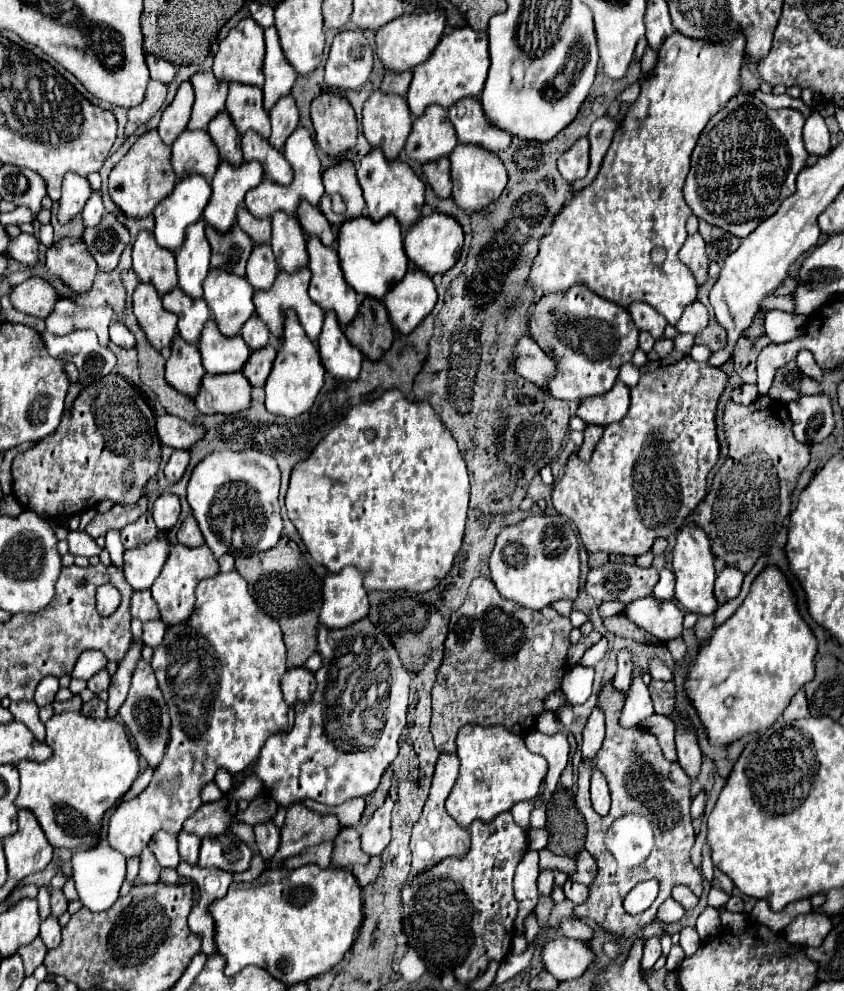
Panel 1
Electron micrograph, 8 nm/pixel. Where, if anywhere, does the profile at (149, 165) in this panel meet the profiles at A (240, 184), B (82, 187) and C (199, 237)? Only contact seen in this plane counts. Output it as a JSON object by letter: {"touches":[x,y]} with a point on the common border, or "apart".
{"A":"apart","B":"apart","C":"apart"}

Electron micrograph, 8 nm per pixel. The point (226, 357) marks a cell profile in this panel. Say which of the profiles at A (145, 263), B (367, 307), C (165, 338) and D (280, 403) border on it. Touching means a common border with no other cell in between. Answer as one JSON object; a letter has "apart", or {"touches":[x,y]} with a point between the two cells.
{"A":"apart","B":"apart","C":"apart","D":"apart"}

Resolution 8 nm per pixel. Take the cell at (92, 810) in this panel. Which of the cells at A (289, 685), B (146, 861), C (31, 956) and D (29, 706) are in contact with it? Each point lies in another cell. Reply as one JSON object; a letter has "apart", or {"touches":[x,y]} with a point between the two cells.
{"A":"apart","B":"apart","C":"apart","D":{"touches":[45,731]}}

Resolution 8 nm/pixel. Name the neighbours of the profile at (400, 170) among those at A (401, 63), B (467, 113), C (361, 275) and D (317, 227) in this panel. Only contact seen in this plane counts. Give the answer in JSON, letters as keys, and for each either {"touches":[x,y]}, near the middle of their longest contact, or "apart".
{"A":"apart","B":"apart","C":{"touches":[384,217]},"D":"apart"}

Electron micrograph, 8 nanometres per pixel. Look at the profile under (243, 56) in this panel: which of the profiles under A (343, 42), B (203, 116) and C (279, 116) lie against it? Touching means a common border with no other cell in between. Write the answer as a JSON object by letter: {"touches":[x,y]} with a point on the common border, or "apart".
{"A":"apart","B":{"touches":[217,78]},"C":"apart"}

